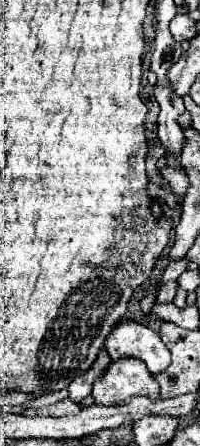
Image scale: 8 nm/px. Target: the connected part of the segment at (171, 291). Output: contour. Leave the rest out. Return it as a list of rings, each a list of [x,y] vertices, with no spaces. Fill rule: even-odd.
[[[169,281],[169,283],[161,283],[157,287],[157,303],[171,303],[177,291],[177,283]]]

